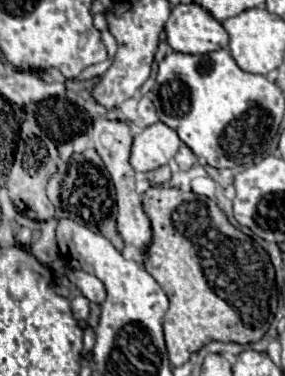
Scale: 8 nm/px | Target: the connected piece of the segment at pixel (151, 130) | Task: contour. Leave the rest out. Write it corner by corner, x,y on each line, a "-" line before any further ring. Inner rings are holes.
158,121
158,123
142,129
134,137
130,163
140,173
158,169
158,167
166,165
178,153
180,145
182,145
182,141
180,141
178,133
174,129
170,129
168,125
164,125
162,121

